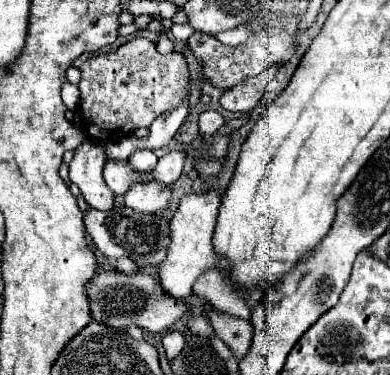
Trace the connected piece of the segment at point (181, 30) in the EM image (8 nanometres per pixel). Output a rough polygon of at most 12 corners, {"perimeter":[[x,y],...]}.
{"perimeter":[[174,24],[170,32],[176,40],[188,40],[194,34],[190,24]]}

